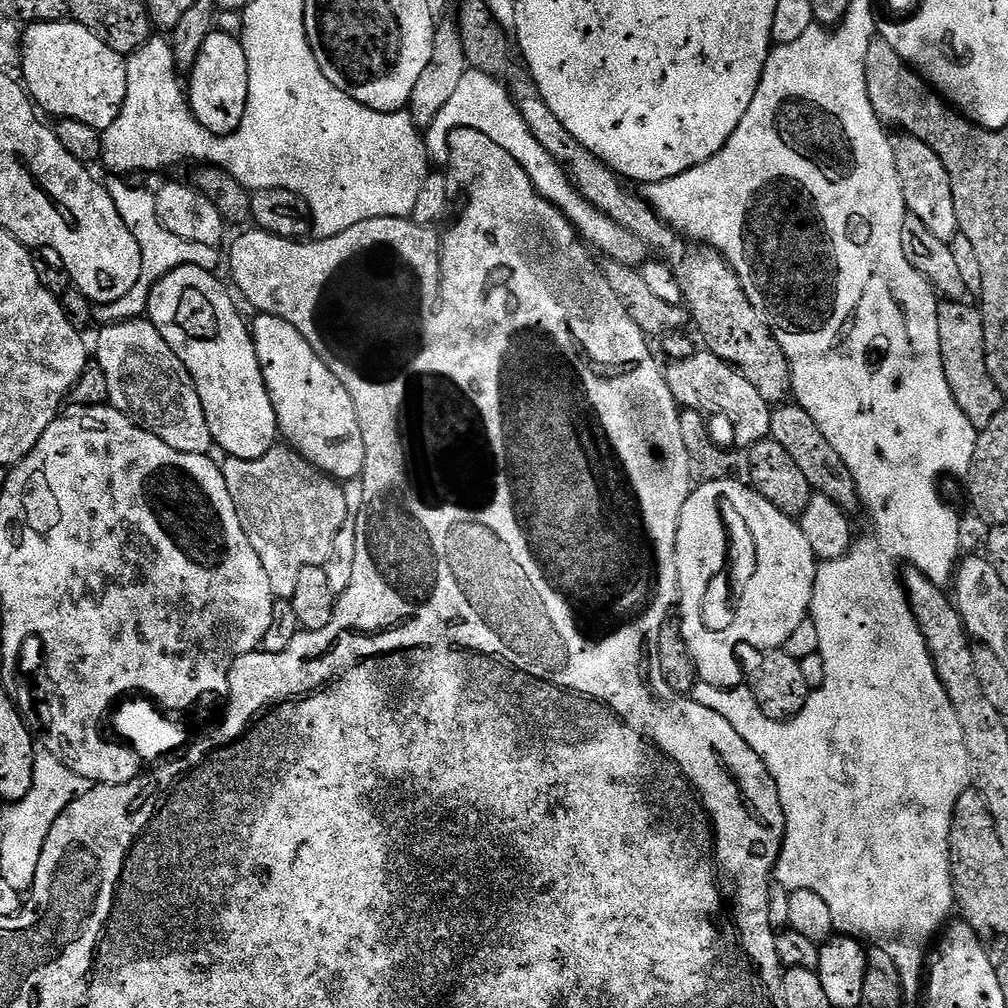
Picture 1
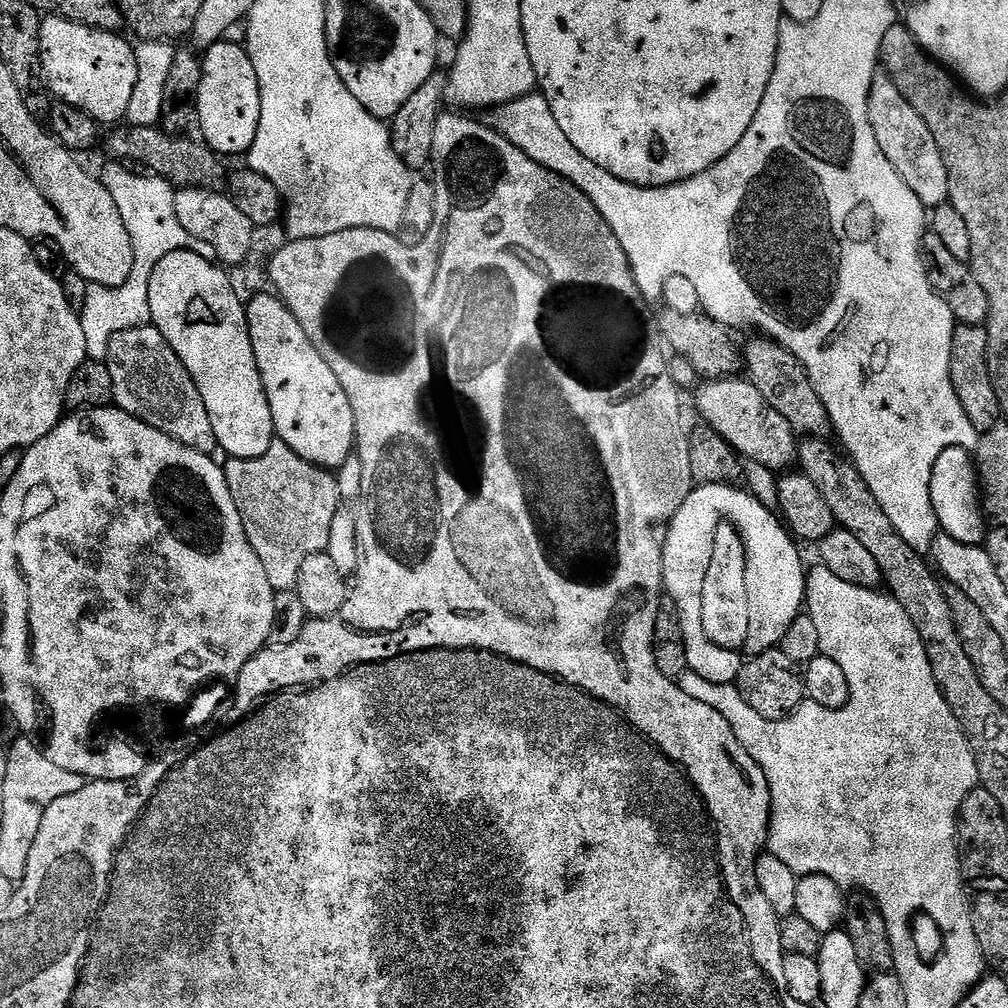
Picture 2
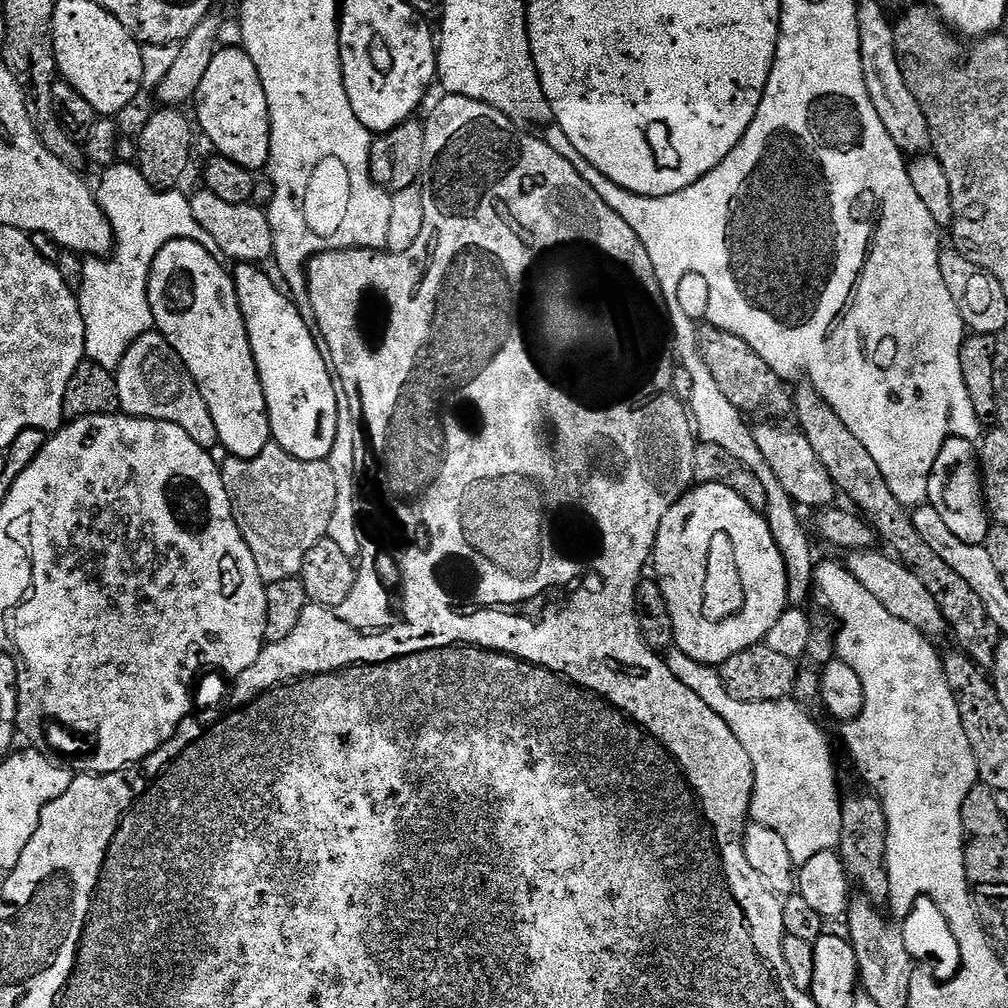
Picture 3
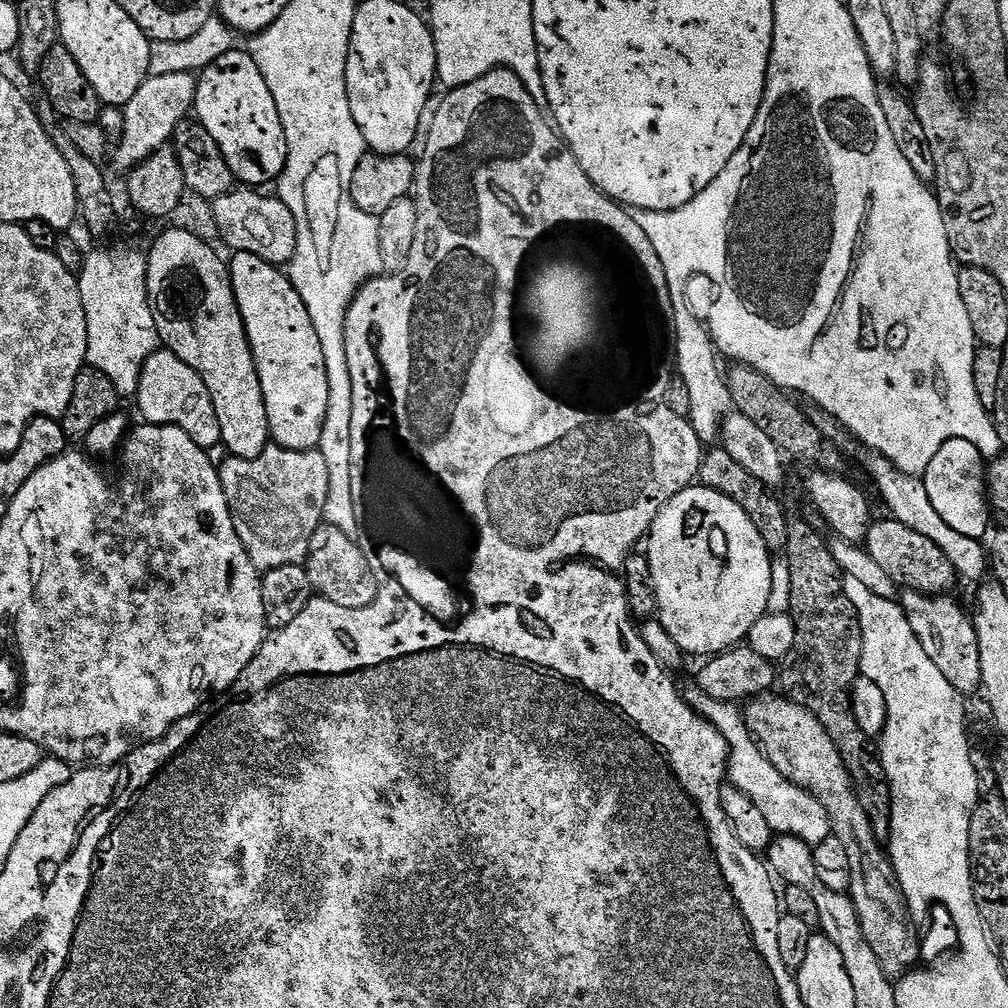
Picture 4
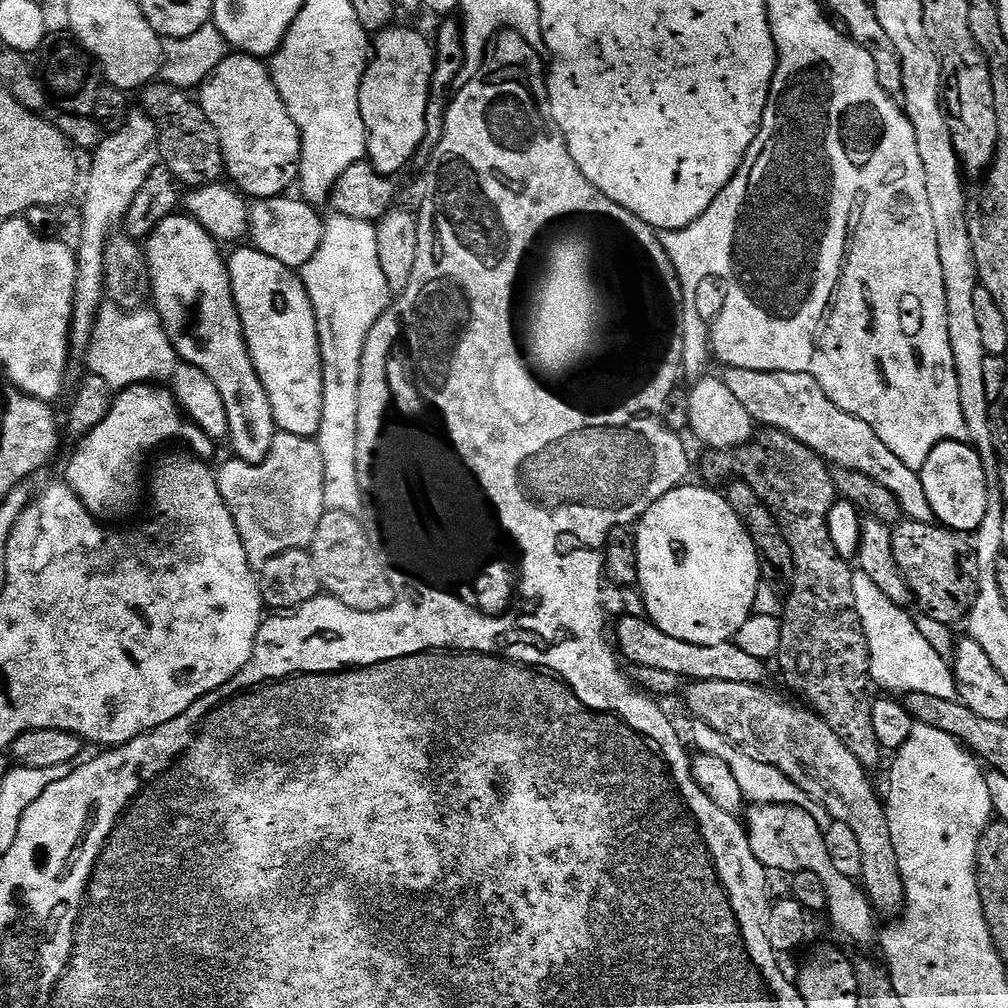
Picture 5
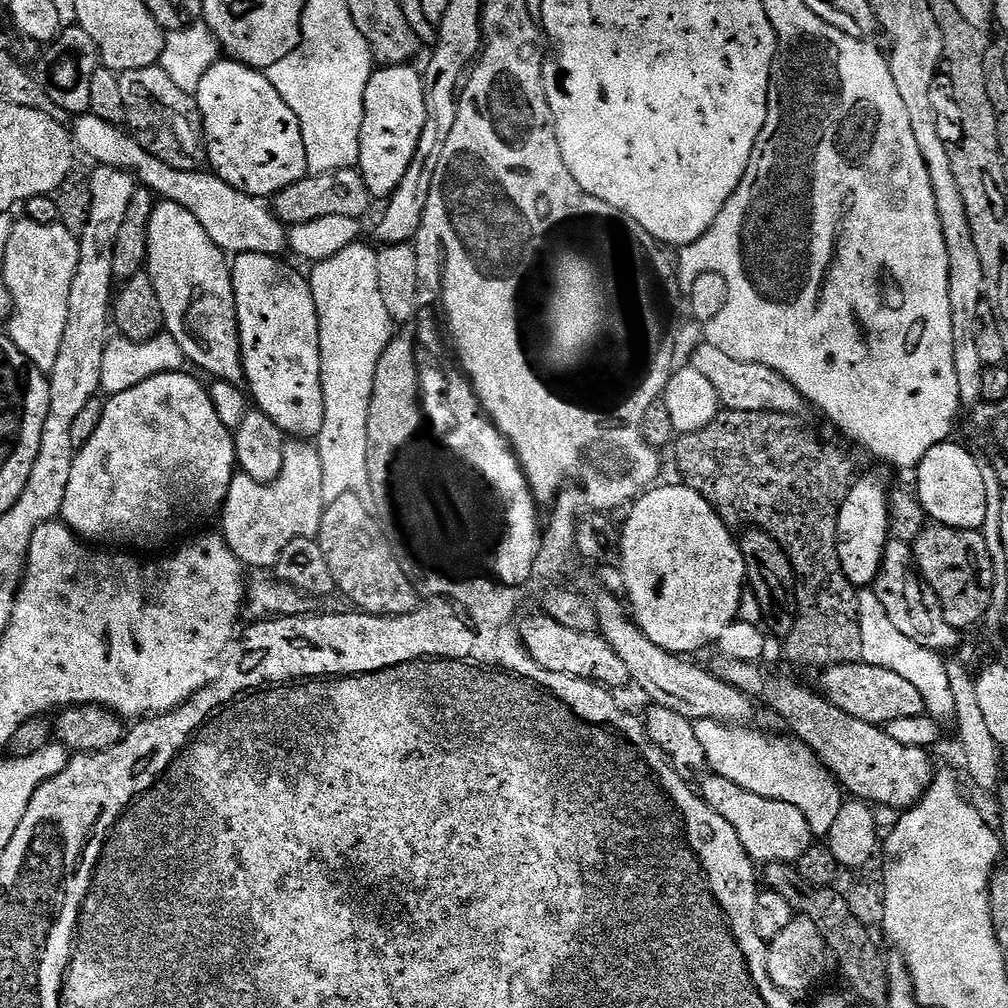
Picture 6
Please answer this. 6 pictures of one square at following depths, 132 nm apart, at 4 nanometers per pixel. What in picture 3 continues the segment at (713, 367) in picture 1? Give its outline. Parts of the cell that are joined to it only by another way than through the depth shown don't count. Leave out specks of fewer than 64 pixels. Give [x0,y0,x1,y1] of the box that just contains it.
[752,422,838,510]

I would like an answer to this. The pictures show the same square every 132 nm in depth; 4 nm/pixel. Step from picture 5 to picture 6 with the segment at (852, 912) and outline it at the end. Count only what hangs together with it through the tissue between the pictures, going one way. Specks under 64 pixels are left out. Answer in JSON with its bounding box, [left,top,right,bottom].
[703,774,814,864]

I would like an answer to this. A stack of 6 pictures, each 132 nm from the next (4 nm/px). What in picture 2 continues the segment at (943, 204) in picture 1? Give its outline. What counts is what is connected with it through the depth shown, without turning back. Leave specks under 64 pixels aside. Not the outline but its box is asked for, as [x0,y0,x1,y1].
[868,71,949,210]

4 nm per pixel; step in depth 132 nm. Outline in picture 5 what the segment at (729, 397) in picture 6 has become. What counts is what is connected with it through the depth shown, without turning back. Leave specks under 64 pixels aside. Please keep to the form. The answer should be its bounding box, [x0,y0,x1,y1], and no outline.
[722,367,933,523]

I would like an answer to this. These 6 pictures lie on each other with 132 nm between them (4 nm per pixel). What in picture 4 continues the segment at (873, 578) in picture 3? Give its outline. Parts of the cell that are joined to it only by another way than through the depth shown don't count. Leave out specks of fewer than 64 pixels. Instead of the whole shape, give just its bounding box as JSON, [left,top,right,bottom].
[898,590,982,698]

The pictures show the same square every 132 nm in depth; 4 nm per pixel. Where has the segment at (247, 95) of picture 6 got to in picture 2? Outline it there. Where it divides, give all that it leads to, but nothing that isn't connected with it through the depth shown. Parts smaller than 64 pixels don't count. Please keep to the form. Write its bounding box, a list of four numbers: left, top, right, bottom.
[194,42,261,158]

